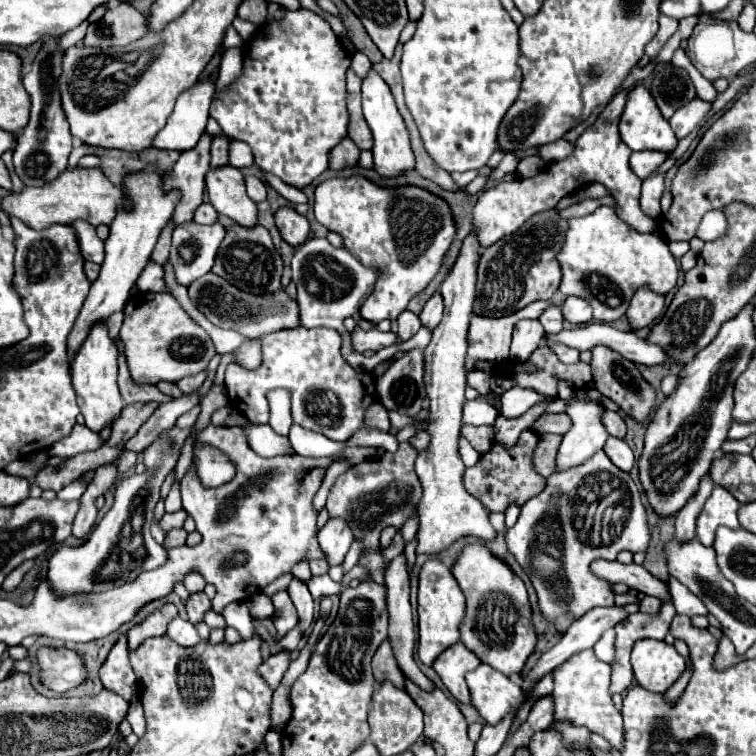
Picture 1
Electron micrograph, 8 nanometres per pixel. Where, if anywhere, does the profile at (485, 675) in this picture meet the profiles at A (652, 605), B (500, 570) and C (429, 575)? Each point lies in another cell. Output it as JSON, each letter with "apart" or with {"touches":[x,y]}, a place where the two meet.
{"A":"apart","B":{"touches":[494,668]},"C":"apart"}

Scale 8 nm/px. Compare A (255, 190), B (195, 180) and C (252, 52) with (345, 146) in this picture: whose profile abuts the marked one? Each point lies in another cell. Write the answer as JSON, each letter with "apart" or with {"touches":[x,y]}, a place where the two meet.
{"A":"apart","B":"apart","C":{"touches":[332,148]}}

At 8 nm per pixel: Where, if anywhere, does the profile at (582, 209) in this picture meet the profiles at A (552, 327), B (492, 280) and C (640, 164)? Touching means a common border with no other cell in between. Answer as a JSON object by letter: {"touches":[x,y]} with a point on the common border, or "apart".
{"A":"apart","B":{"touches":[561,216]},"C":"apart"}

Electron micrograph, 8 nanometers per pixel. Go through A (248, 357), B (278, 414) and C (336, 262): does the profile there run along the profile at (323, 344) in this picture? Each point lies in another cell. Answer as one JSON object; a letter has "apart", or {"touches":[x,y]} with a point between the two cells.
{"A":{"touches":[256,368]},"B":{"touches":[290,400]},"C":{"touches":[340,346]}}

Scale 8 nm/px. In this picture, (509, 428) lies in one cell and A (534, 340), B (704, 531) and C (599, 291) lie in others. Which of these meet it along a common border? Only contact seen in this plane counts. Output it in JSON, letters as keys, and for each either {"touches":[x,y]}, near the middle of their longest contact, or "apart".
{"A":"apart","B":"apart","C":"apart"}

